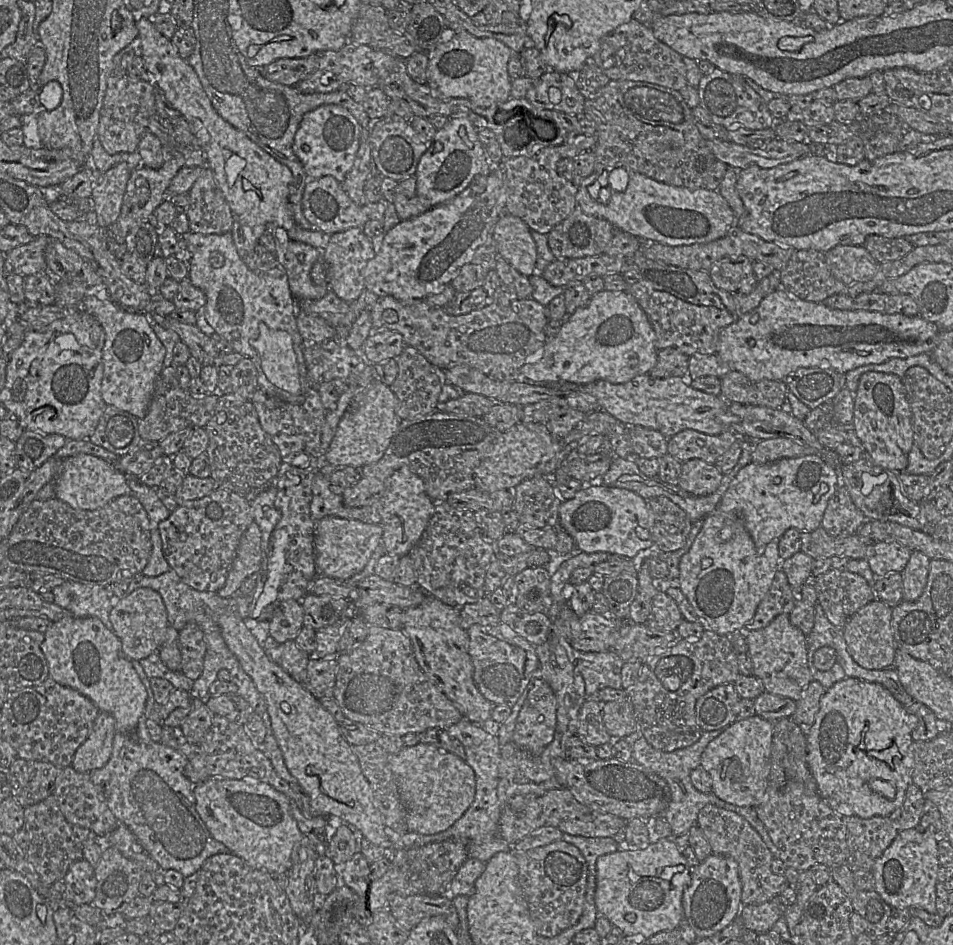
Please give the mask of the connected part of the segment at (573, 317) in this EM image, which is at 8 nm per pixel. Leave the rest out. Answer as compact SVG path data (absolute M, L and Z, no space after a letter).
M604 289L564 319L561 331L550 338L542 358L526 366L521 381L543 383L619 382L639 374L650 374L661 346L655 329L630 292Z

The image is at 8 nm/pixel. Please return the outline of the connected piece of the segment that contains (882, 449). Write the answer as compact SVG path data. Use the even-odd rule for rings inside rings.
M881 370L863 373L856 386L850 424L863 445L864 456L888 468L901 470L916 443L910 403L901 377Z

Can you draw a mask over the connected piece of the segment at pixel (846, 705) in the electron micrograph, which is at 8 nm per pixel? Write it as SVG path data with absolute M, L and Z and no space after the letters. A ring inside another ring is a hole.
M844 675L825 686L814 720L807 728L807 755L815 784L827 804L845 817L893 814L911 783L915 726L912 711L881 684ZM879 782L891 784L896 791L895 797L880 794L876 789Z

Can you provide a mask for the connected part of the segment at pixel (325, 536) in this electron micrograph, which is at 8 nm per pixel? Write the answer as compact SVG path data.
M345 517L323 518L315 522L312 535L316 568L325 576L350 577L358 574L368 565L381 542L382 531L378 524Z

